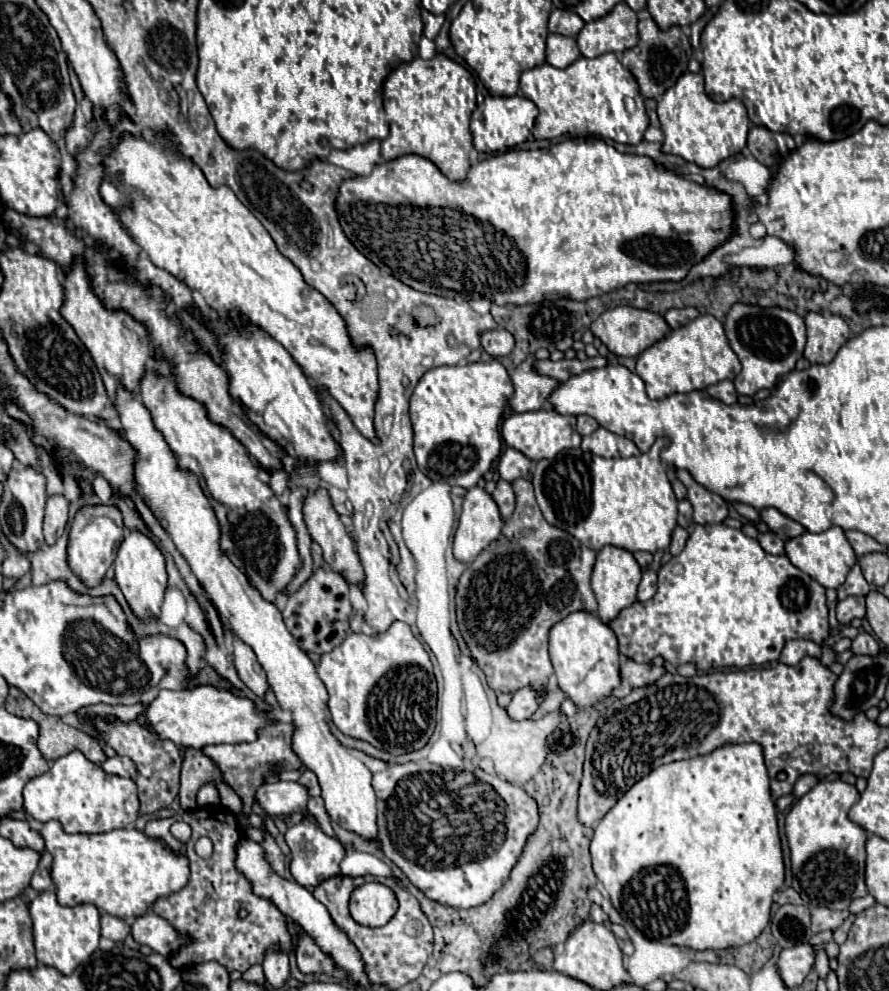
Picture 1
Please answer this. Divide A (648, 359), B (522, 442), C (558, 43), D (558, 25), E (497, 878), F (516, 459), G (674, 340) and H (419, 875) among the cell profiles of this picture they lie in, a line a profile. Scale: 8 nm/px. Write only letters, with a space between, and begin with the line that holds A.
A G
B
C
D
E H
F

